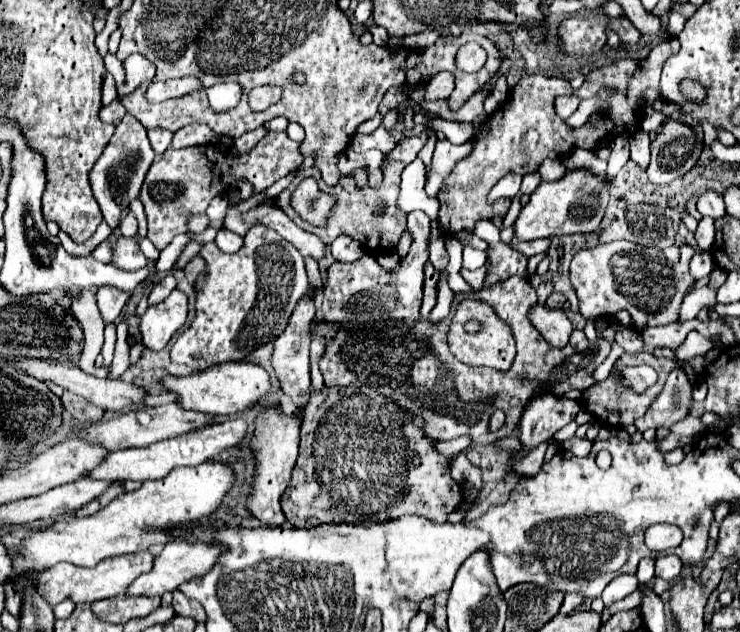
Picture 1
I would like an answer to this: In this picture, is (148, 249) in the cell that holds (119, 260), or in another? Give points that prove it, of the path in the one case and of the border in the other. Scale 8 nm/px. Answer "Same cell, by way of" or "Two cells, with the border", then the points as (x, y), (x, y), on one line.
Two cells, with the border (136, 237), (136, 243), (138, 244), (139, 249), (143, 252), (144, 256), (146, 256), (146, 258), (148, 258), (149, 261)

